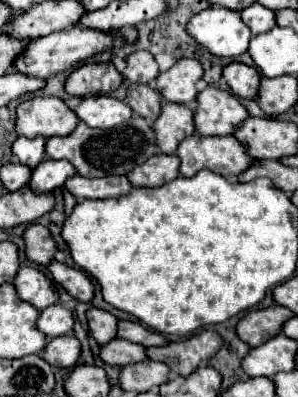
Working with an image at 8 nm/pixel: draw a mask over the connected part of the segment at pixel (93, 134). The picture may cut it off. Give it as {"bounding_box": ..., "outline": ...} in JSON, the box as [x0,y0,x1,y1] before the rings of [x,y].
{"bounding_box":[46,116,160,178],"outline":[[[134,116],[126,124],[116,126],[116,130],[94,130],[80,122],[76,130],[68,136],[54,136],[46,142],[46,154],[54,160],[68,160],[74,164],[80,176],[84,178],[102,178],[110,174],[128,174],[134,166],[144,164],[148,158],[158,154],[160,148],[156,146],[152,126],[142,118]]]}

